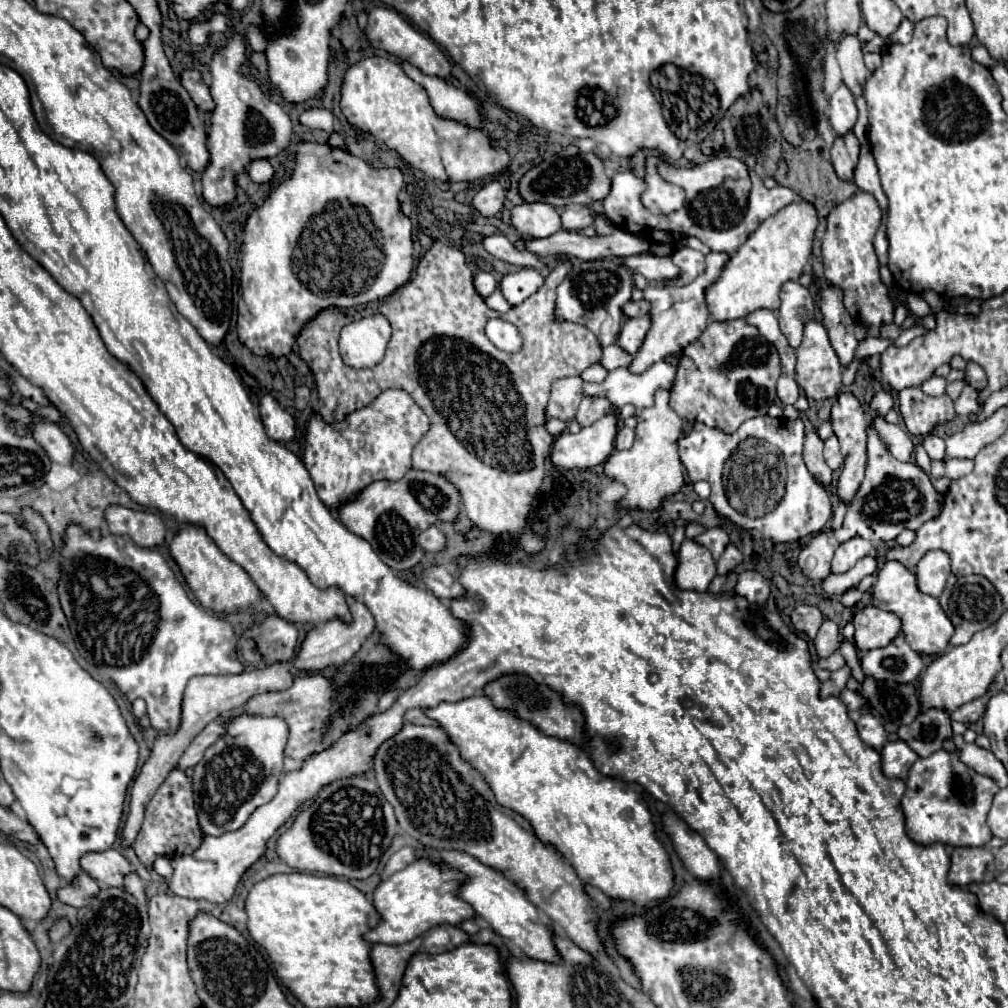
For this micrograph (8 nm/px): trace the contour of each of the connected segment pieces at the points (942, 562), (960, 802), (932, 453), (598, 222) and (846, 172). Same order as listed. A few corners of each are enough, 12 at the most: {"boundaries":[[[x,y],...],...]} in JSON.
{"boundaries":[[[929,550],[915,570],[919,590],[939,598],[949,572],[949,554]],[[939,750],[901,802],[915,842],[985,846],[999,788]],[[935,434],[923,440],[931,460],[943,462],[945,442]],[[593,214],[597,234],[613,234],[613,222],[603,214]],[[853,130],[835,138],[831,160],[839,178],[853,180],[859,142]]]}

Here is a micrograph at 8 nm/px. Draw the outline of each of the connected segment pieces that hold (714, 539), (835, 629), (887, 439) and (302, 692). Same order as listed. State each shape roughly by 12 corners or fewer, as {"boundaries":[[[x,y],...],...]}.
{"boundaries":[[[719,526],[707,528],[695,542],[709,548],[713,558],[729,544],[729,536]],[[831,620],[821,624],[815,638],[817,654],[831,656],[841,646],[843,636]],[[885,418],[875,420],[875,430],[889,452],[909,462],[915,454],[911,436]],[[295,674],[287,690],[255,694],[243,712],[283,718],[285,756],[323,748],[333,678]]]}

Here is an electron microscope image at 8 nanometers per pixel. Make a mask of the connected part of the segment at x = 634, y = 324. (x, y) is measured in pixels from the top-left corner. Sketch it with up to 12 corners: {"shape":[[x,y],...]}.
{"shape":[[649,316],[629,318],[617,344],[627,354],[641,348]]}

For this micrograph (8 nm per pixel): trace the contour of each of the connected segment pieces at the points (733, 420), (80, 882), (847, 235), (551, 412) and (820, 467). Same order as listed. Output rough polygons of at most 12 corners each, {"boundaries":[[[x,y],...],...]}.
{"boundaries":[[[747,320],[709,322],[669,406],[733,434],[775,402],[777,348]],[[87,872],[65,884],[59,900],[81,908],[97,898],[101,886]],[[871,192],[837,204],[823,236],[825,280],[855,322],[893,322],[873,248]],[[579,376],[555,380],[547,418],[573,420],[583,400]],[[817,432],[805,438],[803,460],[819,484],[829,486],[833,470],[823,458]]]}

